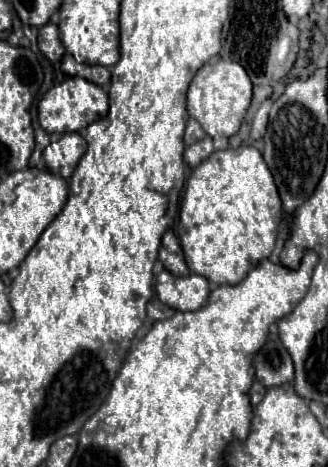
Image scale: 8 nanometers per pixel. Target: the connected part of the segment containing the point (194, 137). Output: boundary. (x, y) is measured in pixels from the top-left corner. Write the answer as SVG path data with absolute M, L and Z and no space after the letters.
M190 118L188 120L188 124L186 124L185 132L184 132L184 142L186 146L190 146L192 142L198 142L200 138L204 138L206 134L204 134L204 130L202 130L202 126L194 120L194 118Z

